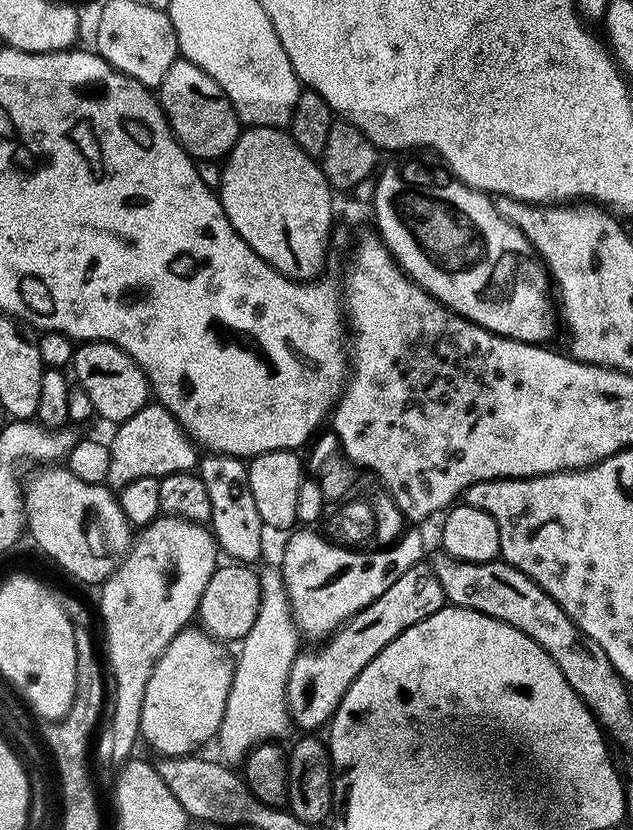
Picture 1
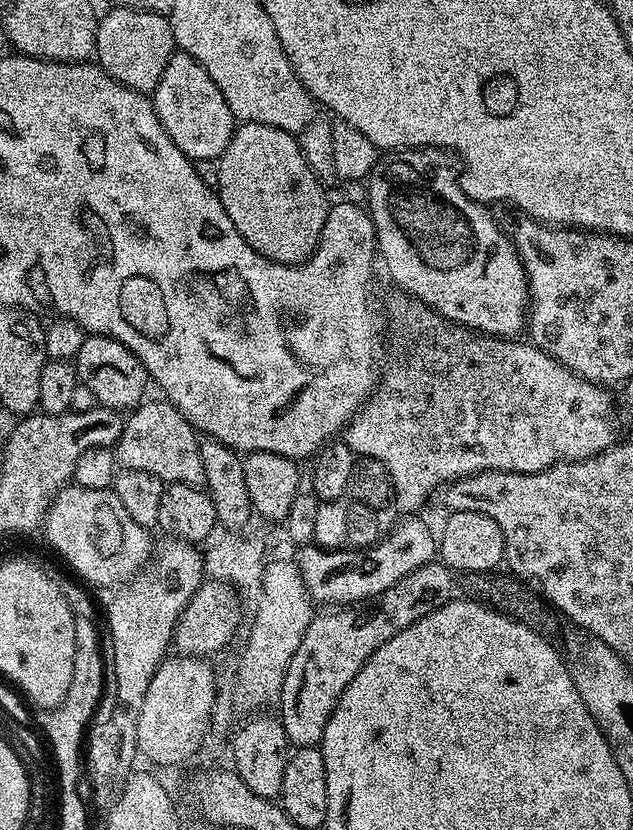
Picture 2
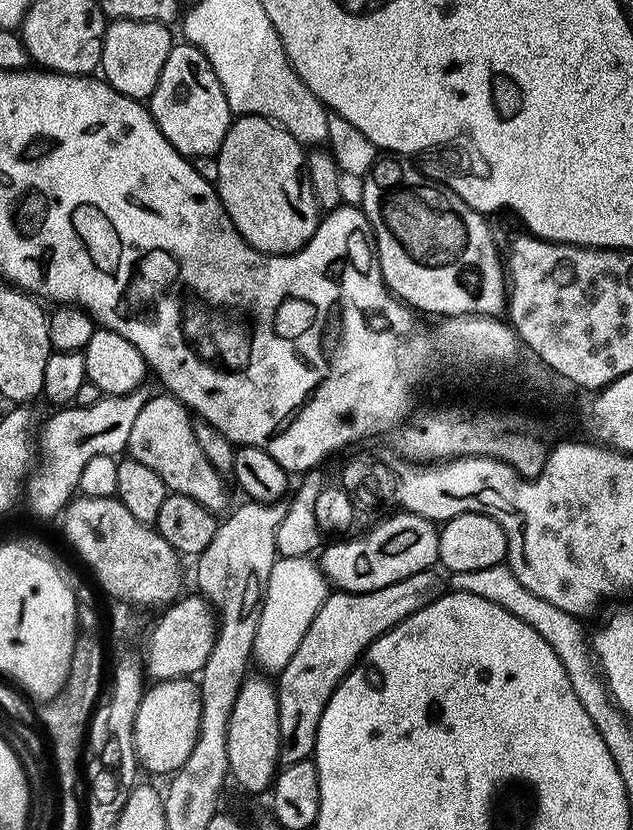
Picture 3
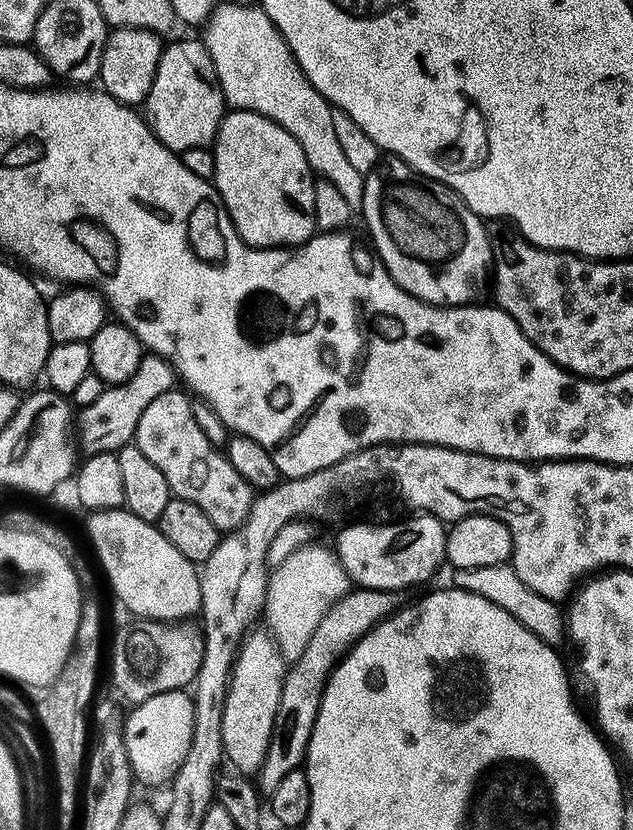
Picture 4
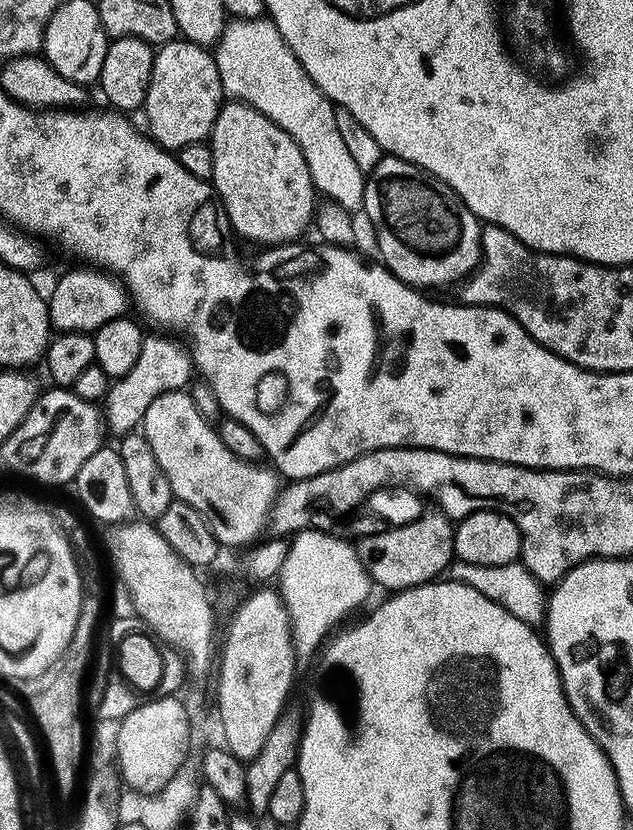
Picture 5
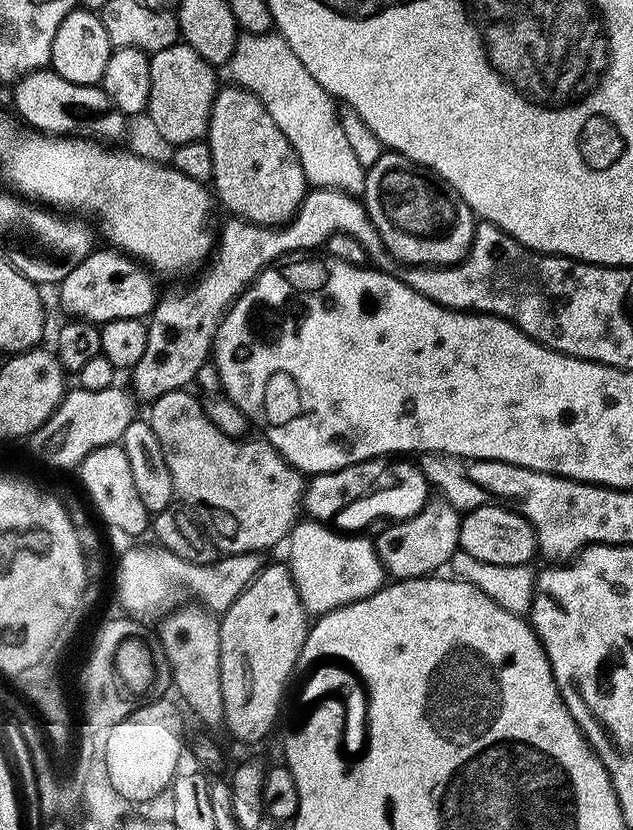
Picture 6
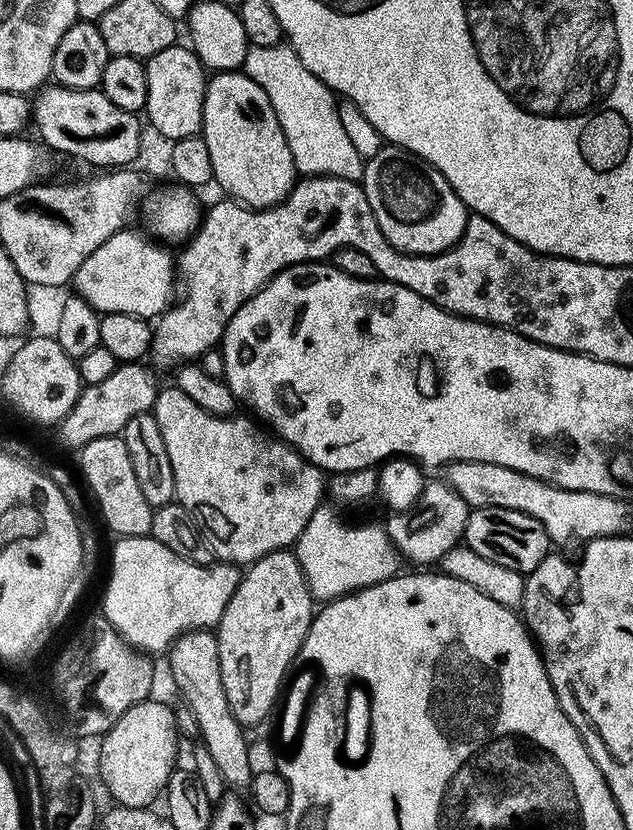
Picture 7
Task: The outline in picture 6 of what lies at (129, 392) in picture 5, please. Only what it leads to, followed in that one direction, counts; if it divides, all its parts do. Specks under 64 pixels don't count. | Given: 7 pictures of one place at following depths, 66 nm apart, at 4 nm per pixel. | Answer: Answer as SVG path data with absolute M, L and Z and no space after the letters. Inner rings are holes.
M312 188L305 192L299 210L286 224L269 226L228 218L224 229L221 232L219 229L215 237L214 255L207 261L192 288L184 288L165 300L164 297L157 299L150 313L146 351L130 370L131 391L137 397L145 396L145 401L151 402L167 392L187 389L195 381L198 370L202 370L202 366L210 360L216 327L223 322L224 315L257 274L289 254L316 250L319 244L320 247L327 245L328 239L338 232L358 238L358 242L362 242L368 251L369 261L381 272L397 271L398 262L386 250L374 222L368 216L367 208L357 197L336 192L333 188Z

